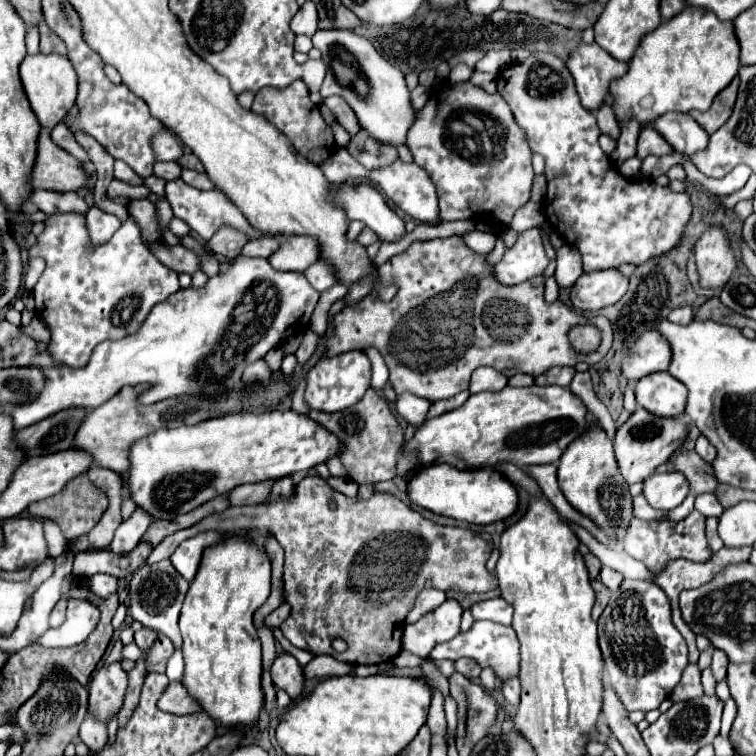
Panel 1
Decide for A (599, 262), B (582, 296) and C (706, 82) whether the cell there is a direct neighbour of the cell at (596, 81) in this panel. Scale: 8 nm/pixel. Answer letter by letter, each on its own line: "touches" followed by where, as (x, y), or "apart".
A: touches (576, 89)
B: apart
C: touches (617, 78)

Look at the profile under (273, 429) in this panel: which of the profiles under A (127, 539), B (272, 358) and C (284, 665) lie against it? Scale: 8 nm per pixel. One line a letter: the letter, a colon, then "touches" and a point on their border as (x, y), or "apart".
A: touches (145, 511)
B: apart
C: apart

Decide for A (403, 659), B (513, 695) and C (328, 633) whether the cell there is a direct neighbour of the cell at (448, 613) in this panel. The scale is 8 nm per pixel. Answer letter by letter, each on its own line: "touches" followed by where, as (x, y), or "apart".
A: touches (413, 654)
B: apart
C: touches (401, 636)

